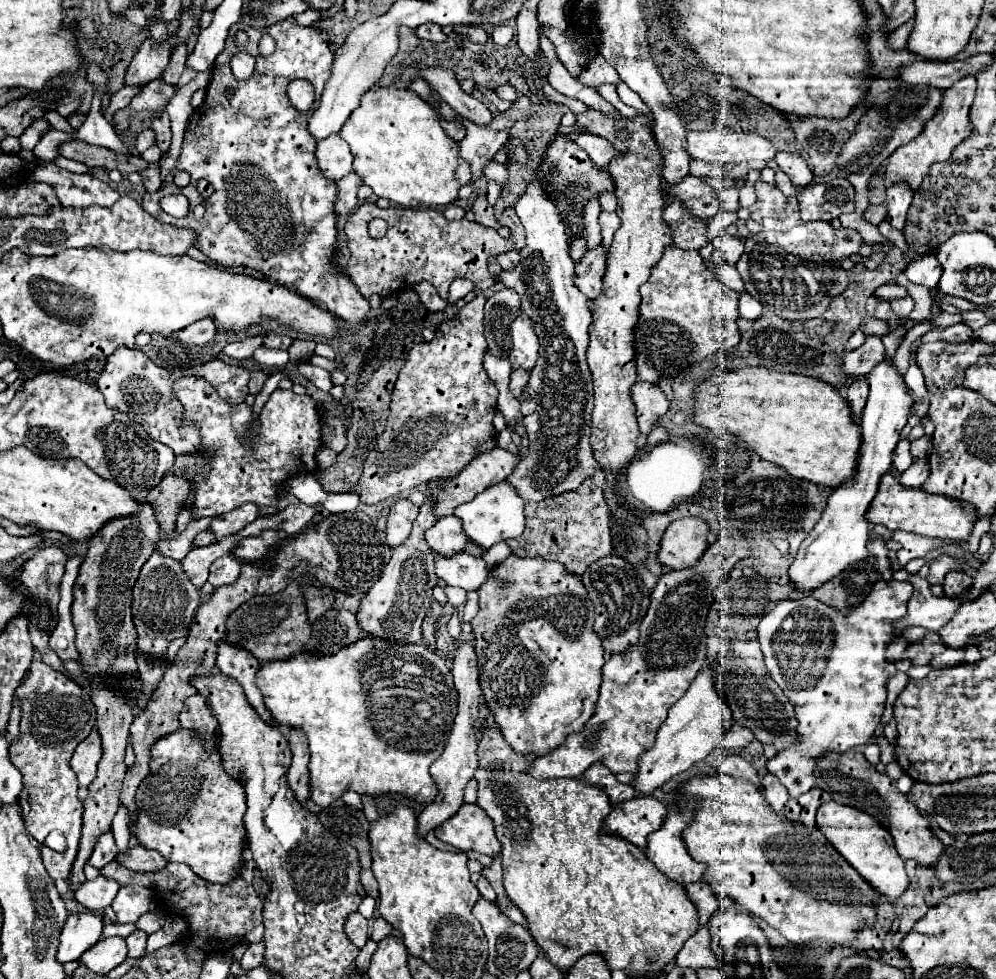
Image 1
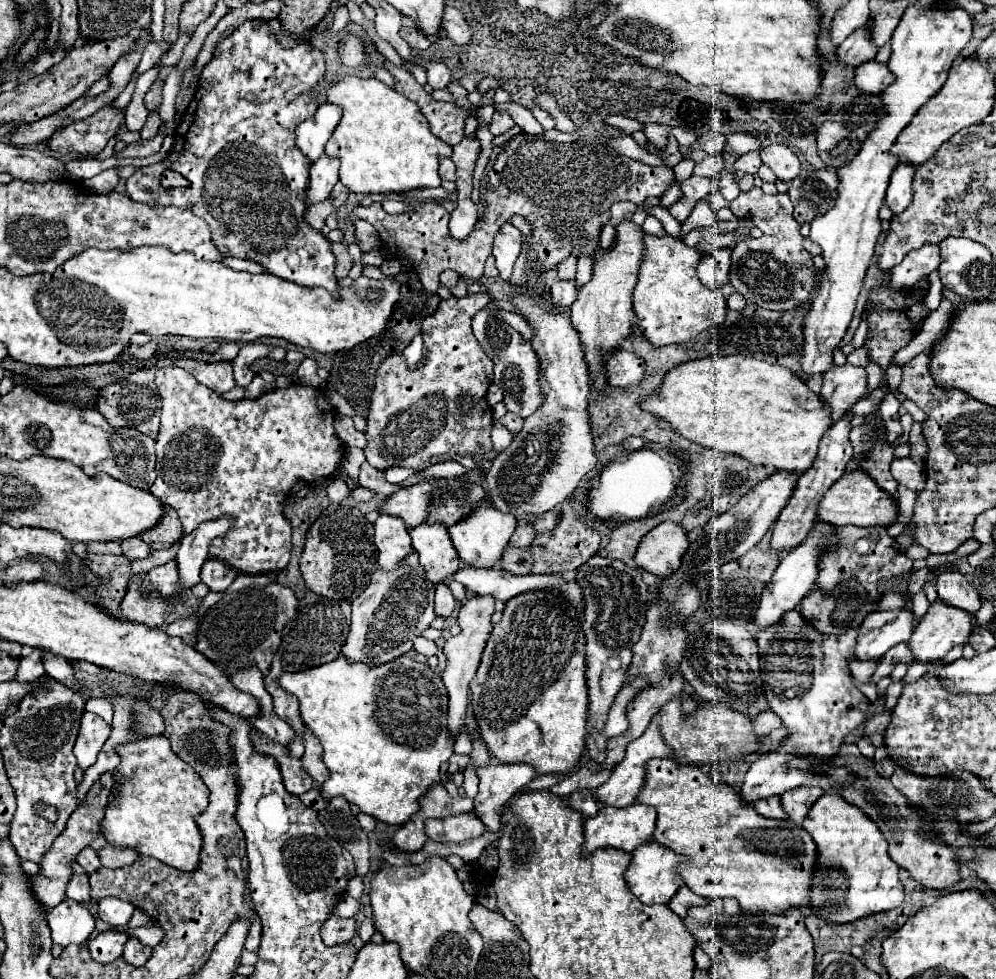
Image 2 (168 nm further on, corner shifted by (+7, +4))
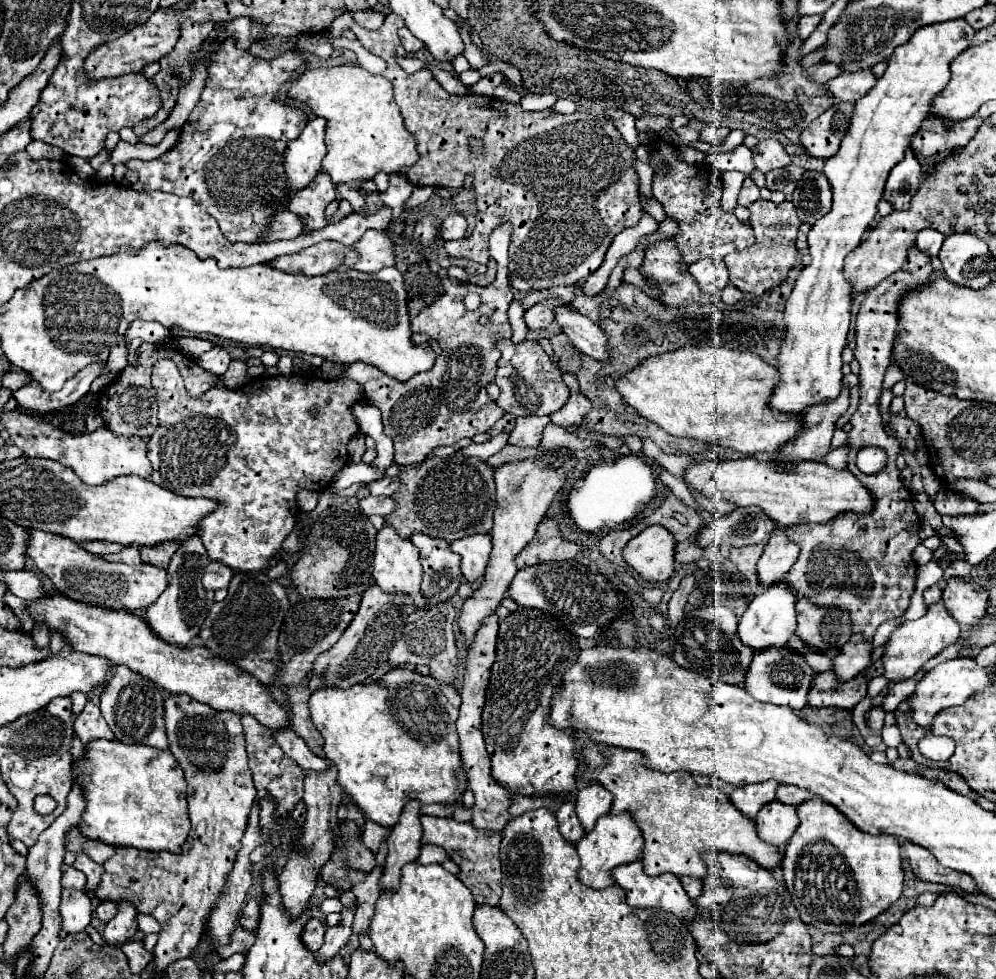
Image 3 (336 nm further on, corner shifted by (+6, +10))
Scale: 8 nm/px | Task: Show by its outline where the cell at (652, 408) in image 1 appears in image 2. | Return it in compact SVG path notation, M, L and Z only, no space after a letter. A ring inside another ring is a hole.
M623 348L611 352L607 360L607 378L615 388L635 388L645 378L645 362Z

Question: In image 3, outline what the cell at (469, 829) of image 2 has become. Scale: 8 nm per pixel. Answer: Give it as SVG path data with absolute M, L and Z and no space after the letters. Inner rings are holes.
M420 816L422 820L422 828L424 828L424 836L422 836L422 844L436 844L442 846L452 862L460 868L458 878L466 884L466 888L474 894L476 904L478 906L498 906L500 902L500 878L502 878L502 870L500 870L500 836L488 836L488 832L476 832L472 828L470 822L462 824L456 822L454 818L436 818L436 816Z

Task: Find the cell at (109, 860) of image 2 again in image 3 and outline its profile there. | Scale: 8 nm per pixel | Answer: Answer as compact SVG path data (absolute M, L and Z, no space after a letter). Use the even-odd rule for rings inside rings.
M86 840L84 842L84 848L82 848L82 852L88 856L88 858L92 858L94 862L98 862L98 864L104 864L104 860L108 860L110 856L112 856L112 852L114 852L116 848L112 848L110 844L100 844L100 842L92 842L92 840Z

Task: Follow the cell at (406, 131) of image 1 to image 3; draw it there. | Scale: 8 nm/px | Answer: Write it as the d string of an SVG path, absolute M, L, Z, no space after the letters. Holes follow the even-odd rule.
M334 66L304 70L286 92L288 98L308 104L318 118L326 120L324 142L328 154L322 168L334 184L364 182L378 172L394 174L402 166L412 166L418 160L416 140L406 132L400 108L394 102L392 84L384 76L374 76L360 66Z

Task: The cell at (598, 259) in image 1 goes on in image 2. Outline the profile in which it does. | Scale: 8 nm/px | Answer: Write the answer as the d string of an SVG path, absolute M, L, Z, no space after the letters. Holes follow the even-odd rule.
M557 280L553 286L551 286L551 300L555 302L555 306L559 308L567 308L571 306L575 300L577 300L577 280Z

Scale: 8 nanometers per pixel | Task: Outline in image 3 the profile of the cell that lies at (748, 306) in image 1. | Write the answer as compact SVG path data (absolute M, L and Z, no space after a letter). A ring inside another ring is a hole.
M728 284L722 292L720 292L720 300L724 302L724 304L736 304L736 302L740 302L742 300L742 292L736 288L736 286L732 286L732 284Z

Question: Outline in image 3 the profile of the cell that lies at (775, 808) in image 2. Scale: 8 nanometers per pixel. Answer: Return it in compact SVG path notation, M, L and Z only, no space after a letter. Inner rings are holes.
M774 800L772 804L766 804L760 810L760 816L756 818L756 828L760 840L776 846L778 850L784 850L790 836L796 832L800 820L796 816L796 808L782 804Z

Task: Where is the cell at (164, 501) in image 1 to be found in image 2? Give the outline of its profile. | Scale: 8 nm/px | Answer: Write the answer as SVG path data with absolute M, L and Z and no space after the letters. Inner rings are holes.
M171 506L163 508L163 516L159 520L159 524L155 524L153 528L147 528L141 538L151 544L153 550L163 550L169 548L173 542L181 540L183 536L183 526L175 514L175 510L171 510Z

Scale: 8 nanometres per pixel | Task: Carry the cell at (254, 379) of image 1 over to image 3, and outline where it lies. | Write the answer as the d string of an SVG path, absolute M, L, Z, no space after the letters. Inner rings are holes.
M232 360L230 362L230 368L228 368L228 372L222 376L222 382L224 382L224 386L226 388L230 388L230 390L234 390L234 388L240 388L240 386L244 386L246 384L246 362L240 362L240 360Z

